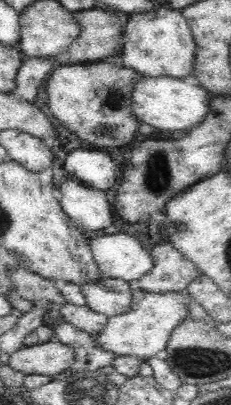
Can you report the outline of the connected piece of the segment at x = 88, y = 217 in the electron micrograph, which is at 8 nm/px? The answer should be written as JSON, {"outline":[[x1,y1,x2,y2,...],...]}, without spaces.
{"outline":[[67,178,60,186,58,186,60,194,59,203,71,221,82,228,88,229,92,234,101,233,102,228,108,228,112,224,112,204,108,202,106,191,91,189,84,186,80,181]]}

